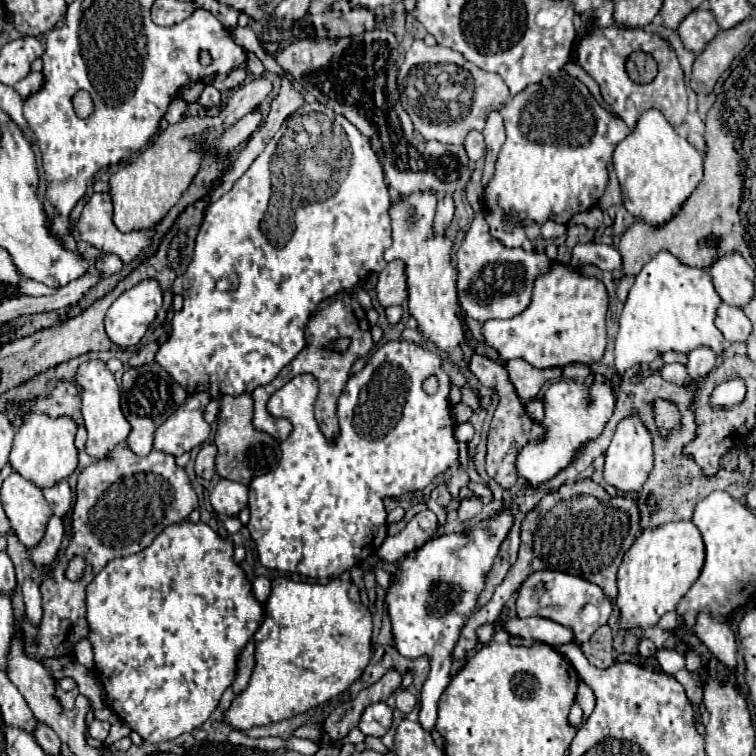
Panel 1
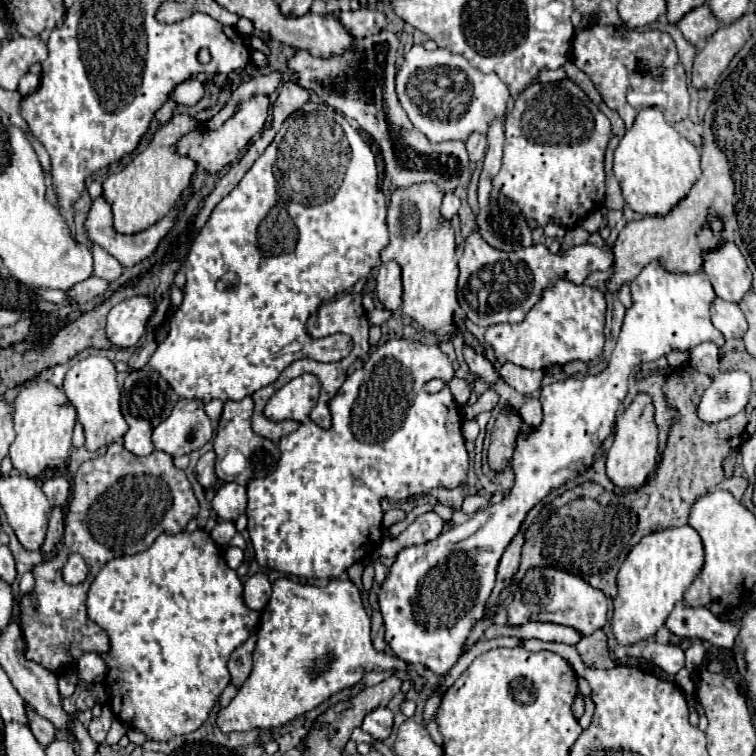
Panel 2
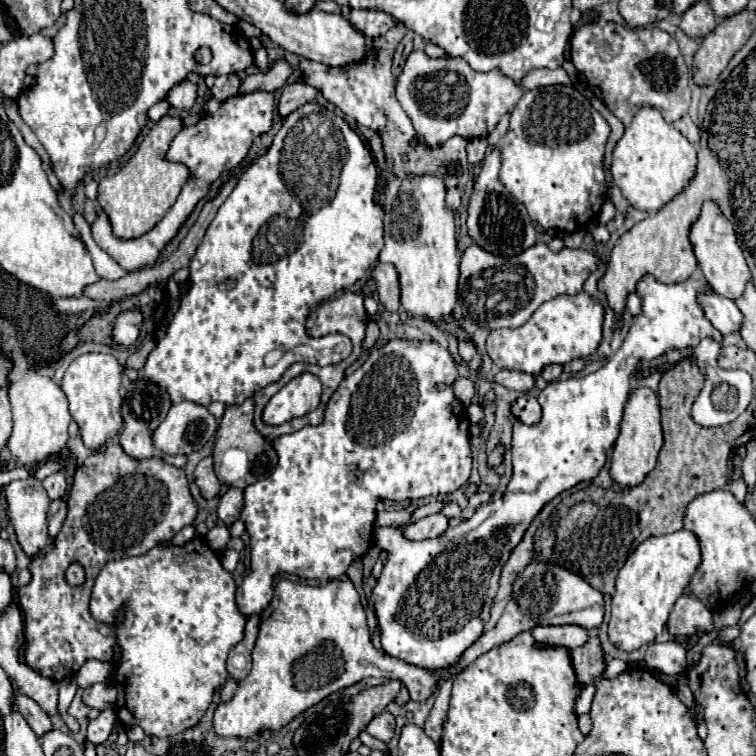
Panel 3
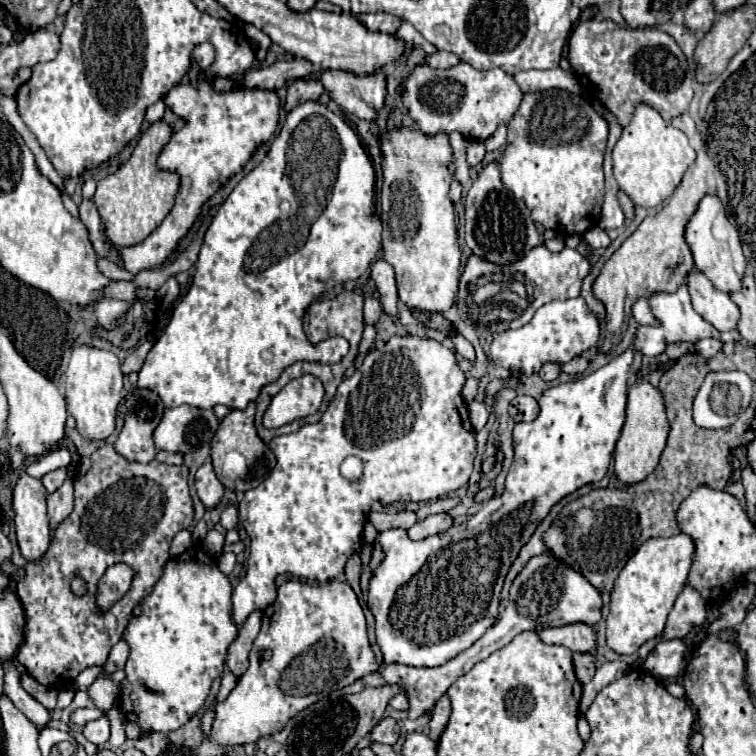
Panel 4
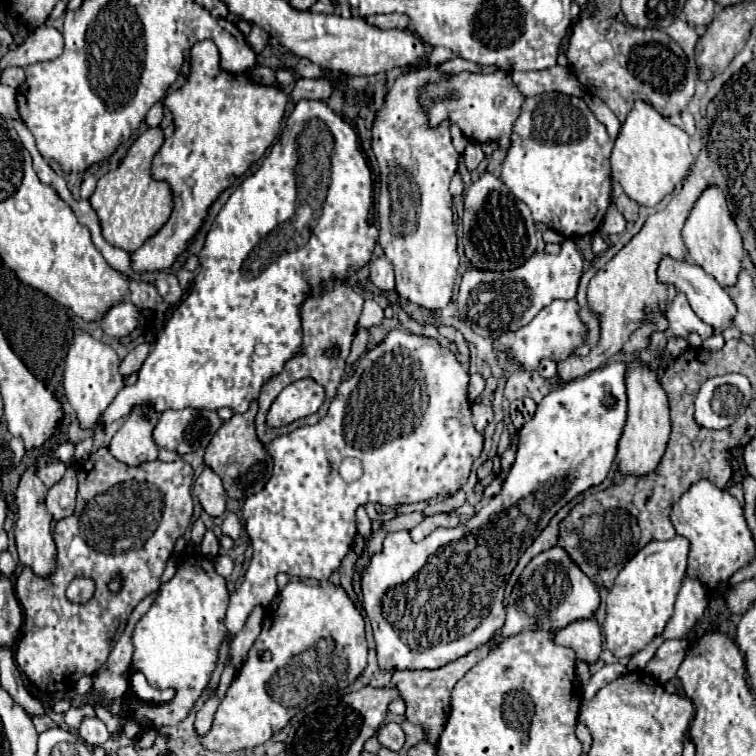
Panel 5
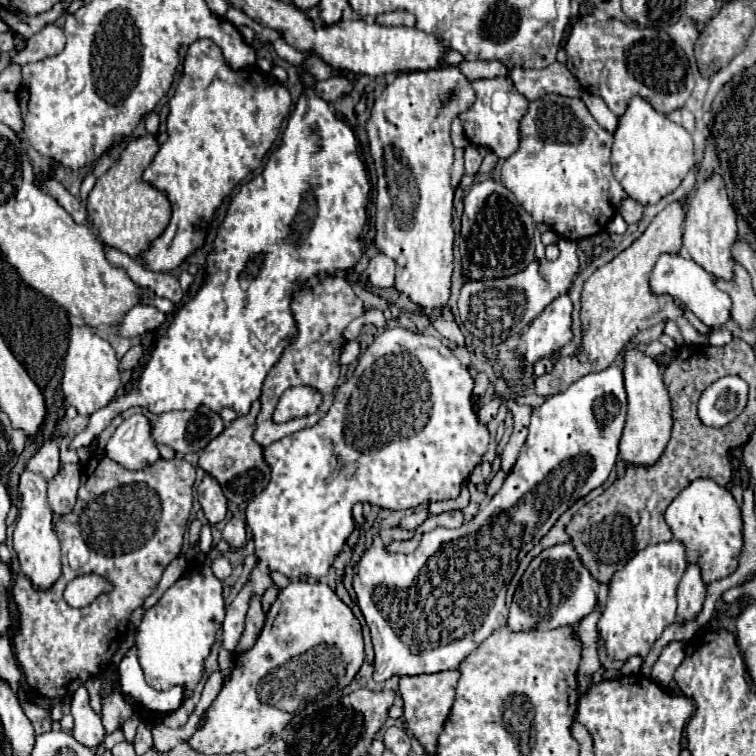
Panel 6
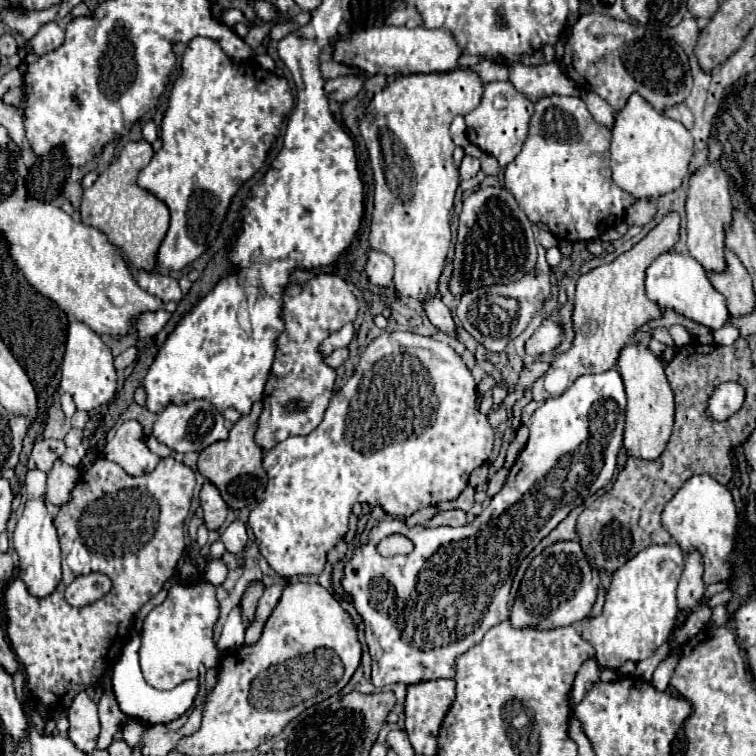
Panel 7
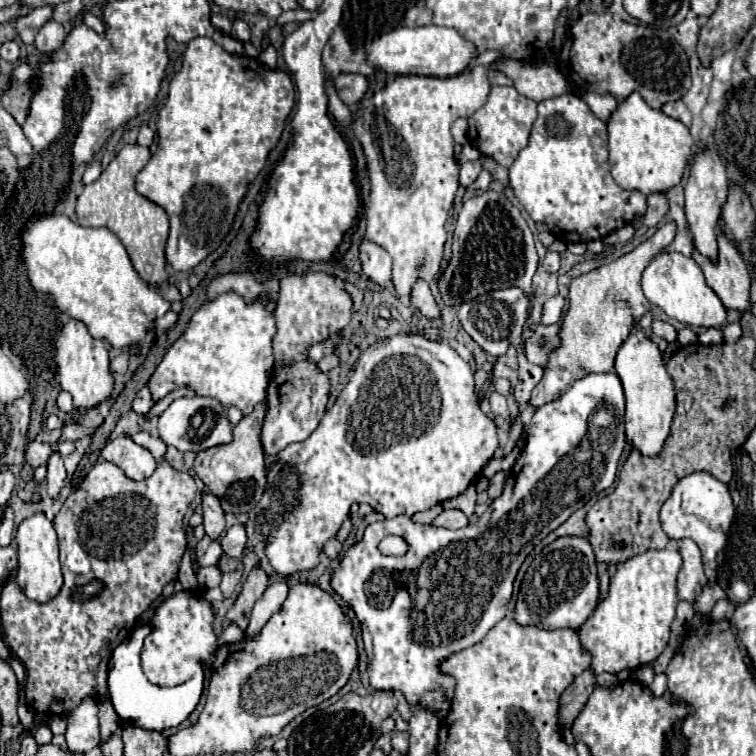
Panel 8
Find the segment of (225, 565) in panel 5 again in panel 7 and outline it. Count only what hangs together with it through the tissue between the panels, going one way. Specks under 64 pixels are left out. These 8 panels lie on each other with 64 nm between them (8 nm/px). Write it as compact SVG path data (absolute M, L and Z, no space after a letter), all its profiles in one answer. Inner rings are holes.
M214 560L214 562L210 562L210 564L206 566L202 578L204 578L206 582L212 582L214 586L222 584L224 578L226 578L226 566L222 564L222 560Z

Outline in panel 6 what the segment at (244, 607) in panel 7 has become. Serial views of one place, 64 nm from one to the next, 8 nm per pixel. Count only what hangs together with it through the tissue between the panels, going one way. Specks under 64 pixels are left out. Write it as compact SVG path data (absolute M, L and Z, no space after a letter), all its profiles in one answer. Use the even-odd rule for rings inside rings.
M252 596L250 600L250 606L248 606L248 614L246 614L246 628L244 628L244 634L240 638L240 644L236 648L236 652L244 652L248 648L254 646L256 642L256 636L260 634L264 626L264 612L262 612L262 606L260 606L260 596Z

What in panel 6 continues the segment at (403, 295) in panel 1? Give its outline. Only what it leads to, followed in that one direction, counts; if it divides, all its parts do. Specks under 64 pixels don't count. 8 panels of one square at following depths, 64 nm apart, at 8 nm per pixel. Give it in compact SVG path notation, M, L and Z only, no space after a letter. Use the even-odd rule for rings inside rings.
M378 252L376 256L370 258L368 274L370 274L370 282L378 288L394 286L394 262L392 262L392 258Z

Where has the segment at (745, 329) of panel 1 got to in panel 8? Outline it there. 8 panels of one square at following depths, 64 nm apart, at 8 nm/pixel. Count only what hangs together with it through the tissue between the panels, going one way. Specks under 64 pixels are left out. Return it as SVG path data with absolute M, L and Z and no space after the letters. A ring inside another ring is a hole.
M662 252L652 258L642 274L642 290L650 304L662 308L666 316L688 324L688 326L704 326L704 328L722 328L726 322L726 308L712 288L706 286L700 266L682 254Z

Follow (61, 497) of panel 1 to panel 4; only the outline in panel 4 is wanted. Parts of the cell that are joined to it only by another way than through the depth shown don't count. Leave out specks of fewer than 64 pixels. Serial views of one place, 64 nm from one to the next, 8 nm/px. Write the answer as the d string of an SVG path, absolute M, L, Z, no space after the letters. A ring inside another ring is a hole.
M58 468L58 470L54 470L54 472L44 474L44 476L42 476L42 482L44 482L44 488L46 488L48 492L54 492L56 488L62 486L64 478L66 478L66 468Z

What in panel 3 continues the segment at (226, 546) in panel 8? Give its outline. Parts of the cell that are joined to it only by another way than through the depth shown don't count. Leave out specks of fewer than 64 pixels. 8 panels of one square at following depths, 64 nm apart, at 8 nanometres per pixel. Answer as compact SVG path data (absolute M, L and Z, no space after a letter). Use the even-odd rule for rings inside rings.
M230 488L224 496L220 496L220 506L218 506L218 518L226 524L232 526L242 510L242 490Z

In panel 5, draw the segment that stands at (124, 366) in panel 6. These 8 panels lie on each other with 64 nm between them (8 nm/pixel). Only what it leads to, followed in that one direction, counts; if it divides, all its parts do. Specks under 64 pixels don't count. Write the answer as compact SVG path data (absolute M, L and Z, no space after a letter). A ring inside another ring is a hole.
M138 344L136 348L132 348L132 350L128 352L128 356L126 356L126 358L122 360L122 364L120 364L120 374L122 374L122 376L130 376L130 374L138 372L140 366L142 366L142 362L144 362L146 356L148 356L148 350L150 350L148 344Z

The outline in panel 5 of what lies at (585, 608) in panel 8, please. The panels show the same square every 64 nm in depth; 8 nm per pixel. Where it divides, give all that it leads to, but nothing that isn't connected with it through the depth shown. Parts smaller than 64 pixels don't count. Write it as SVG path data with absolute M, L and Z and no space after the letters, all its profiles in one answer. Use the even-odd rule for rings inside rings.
M554 546L536 558L520 574L518 584L510 594L510 602L506 608L506 622L502 630L492 638L514 636L524 630L560 630L568 624L594 616L600 604L596 584L572 562L570 554L562 546Z

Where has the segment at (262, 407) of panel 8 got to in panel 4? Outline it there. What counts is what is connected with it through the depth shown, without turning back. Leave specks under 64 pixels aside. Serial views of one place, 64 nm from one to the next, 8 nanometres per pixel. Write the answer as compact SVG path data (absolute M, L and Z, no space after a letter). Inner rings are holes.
M250 402L246 406L246 410L232 410L222 422L220 422L220 428L216 430L212 442L210 442L210 456L212 456L212 464L214 464L214 470L216 474L222 478L222 462L224 462L224 456L226 452L230 450L236 450L240 454L246 456L246 464L248 464L248 474L234 482L234 488L240 490L240 492L246 492L250 488L256 488L260 482L264 482L264 478L272 472L272 468L276 466L276 458L272 454L272 450L258 438L256 434L256 428L254 428L254 412L256 412L256 402Z

